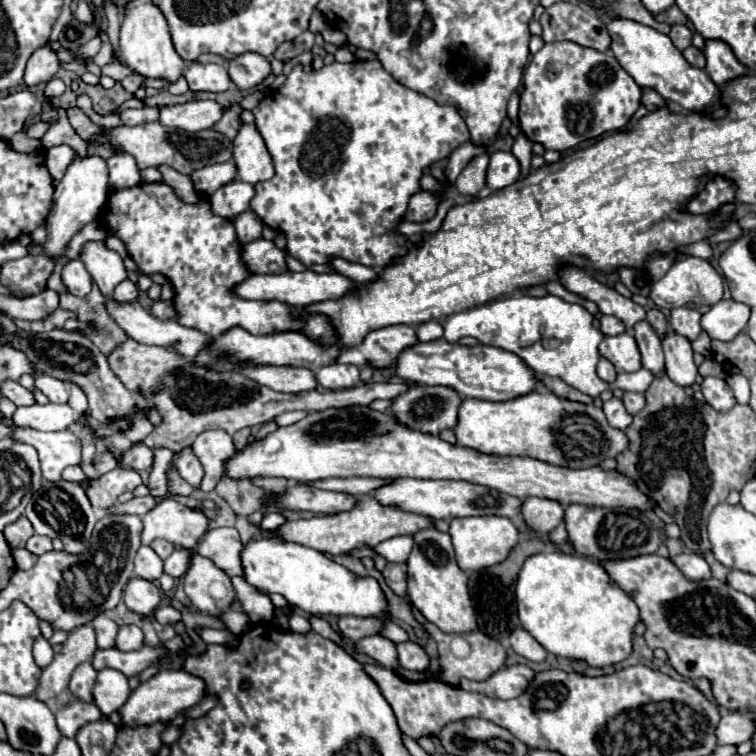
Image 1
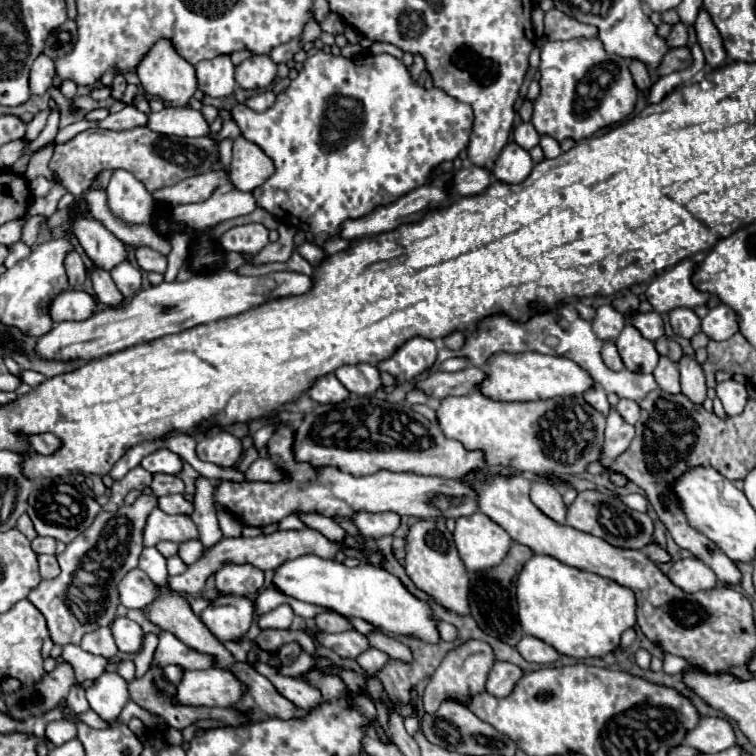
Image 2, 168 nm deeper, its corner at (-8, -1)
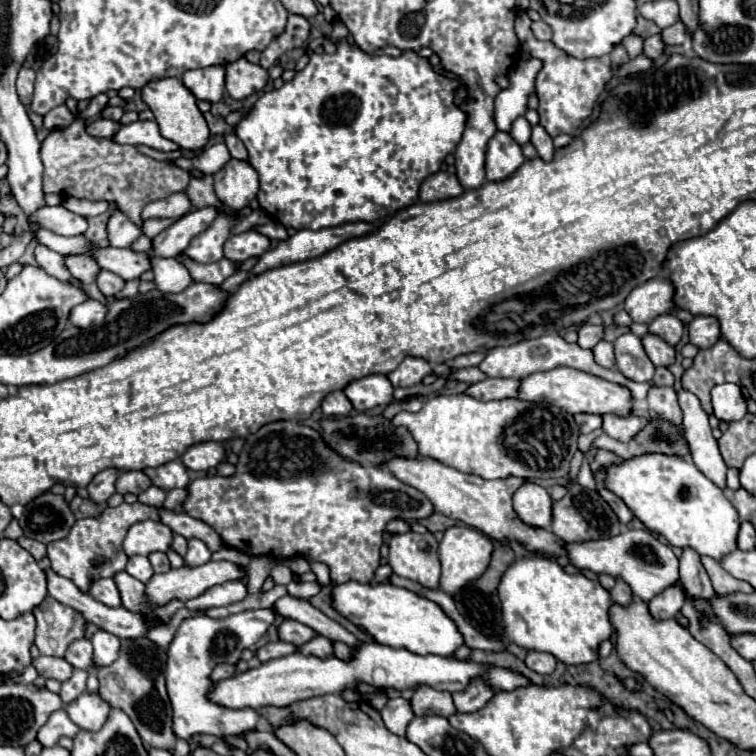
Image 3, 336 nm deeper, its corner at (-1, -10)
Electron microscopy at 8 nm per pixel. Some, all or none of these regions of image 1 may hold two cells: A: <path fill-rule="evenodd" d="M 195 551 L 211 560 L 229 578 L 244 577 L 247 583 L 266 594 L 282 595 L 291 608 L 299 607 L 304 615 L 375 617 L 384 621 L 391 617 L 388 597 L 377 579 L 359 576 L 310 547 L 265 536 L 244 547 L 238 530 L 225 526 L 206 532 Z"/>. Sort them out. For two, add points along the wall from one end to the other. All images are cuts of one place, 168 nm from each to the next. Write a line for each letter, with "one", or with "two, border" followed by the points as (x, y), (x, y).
A: two, border (244, 547), (240, 553), (244, 576)

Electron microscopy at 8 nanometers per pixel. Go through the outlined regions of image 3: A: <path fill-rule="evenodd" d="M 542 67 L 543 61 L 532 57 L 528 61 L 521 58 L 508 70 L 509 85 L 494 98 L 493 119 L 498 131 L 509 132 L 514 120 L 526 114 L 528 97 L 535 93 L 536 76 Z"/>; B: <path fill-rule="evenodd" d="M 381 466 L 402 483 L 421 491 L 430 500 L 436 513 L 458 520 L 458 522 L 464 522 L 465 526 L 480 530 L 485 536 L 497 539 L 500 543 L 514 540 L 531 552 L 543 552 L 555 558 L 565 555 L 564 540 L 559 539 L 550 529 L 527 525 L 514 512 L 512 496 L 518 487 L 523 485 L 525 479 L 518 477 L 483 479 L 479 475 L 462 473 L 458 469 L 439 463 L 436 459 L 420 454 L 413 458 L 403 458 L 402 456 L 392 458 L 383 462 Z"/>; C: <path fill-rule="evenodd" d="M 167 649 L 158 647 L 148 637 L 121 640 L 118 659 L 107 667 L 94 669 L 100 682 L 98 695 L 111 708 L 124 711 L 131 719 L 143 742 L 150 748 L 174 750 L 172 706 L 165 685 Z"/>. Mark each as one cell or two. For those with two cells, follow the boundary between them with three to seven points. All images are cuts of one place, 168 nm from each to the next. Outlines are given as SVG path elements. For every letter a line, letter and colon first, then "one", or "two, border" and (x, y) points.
A: one
B: one
C: one

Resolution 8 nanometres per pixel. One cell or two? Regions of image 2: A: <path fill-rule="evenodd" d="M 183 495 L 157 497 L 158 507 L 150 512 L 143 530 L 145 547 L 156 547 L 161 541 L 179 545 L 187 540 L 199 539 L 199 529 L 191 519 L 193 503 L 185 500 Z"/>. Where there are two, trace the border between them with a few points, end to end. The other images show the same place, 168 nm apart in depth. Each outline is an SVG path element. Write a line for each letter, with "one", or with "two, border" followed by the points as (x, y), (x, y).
A: two, border (157, 507), (166, 513), (180, 512), (190, 515)

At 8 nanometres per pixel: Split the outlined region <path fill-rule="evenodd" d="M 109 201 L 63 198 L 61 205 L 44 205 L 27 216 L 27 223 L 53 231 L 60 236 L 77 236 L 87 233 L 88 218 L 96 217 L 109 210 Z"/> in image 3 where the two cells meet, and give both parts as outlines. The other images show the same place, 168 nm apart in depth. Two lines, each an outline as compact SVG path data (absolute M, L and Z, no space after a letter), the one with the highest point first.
M63 198L62 206L87 220L108 211L112 204L106 200L93 202L88 199Z
M44 205L34 211L33 215L27 216L27 223L37 225L53 231L60 236L77 236L87 233L88 220L68 211L61 205L49 206Z

